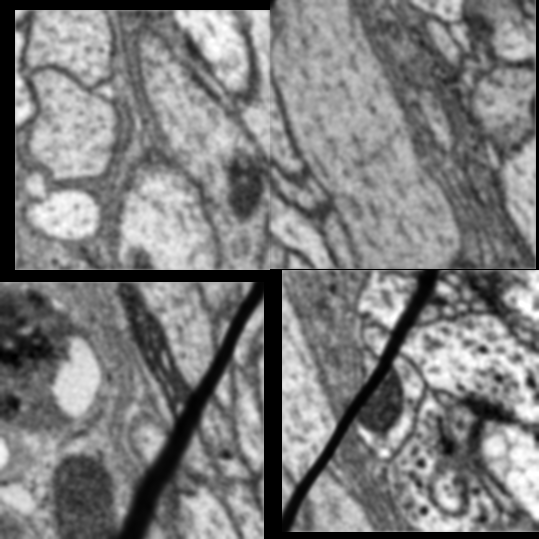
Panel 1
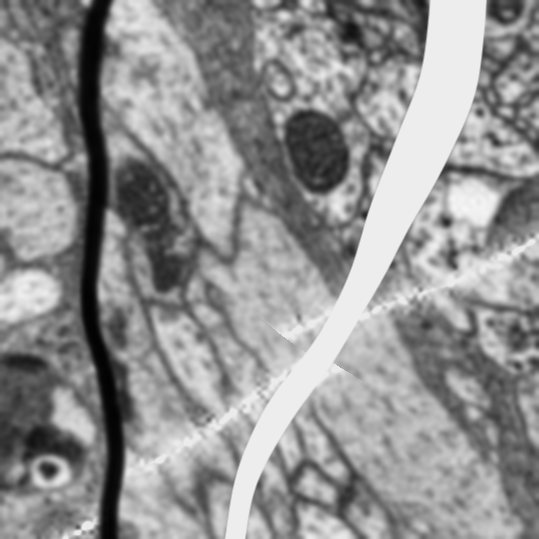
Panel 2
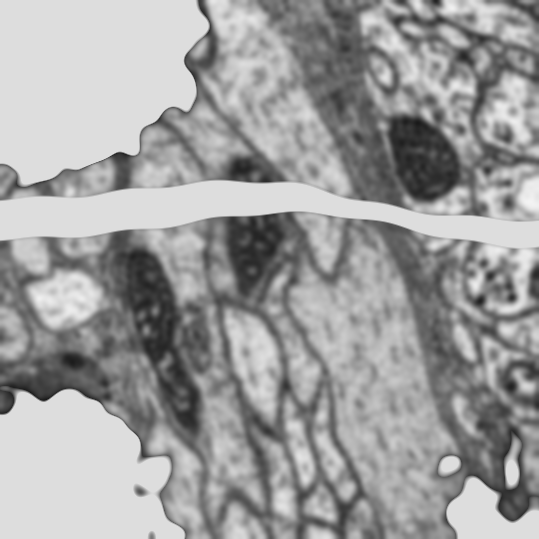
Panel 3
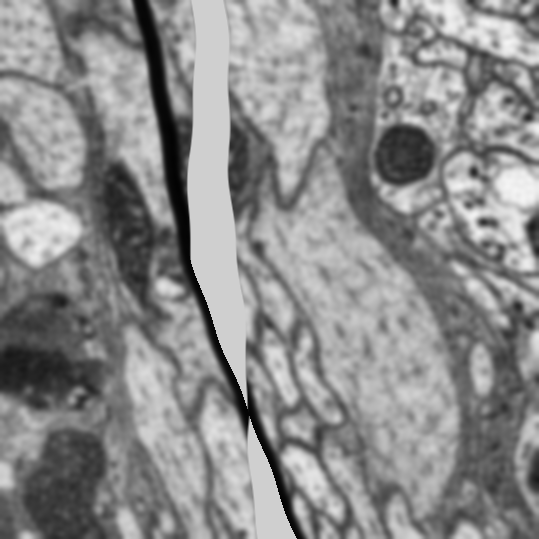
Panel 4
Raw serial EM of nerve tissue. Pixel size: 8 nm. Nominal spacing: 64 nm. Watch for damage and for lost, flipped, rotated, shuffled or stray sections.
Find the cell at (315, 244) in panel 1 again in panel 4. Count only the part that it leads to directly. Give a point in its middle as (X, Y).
(306, 474)

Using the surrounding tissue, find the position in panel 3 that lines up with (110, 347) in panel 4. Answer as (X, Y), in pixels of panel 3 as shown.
(128, 413)

